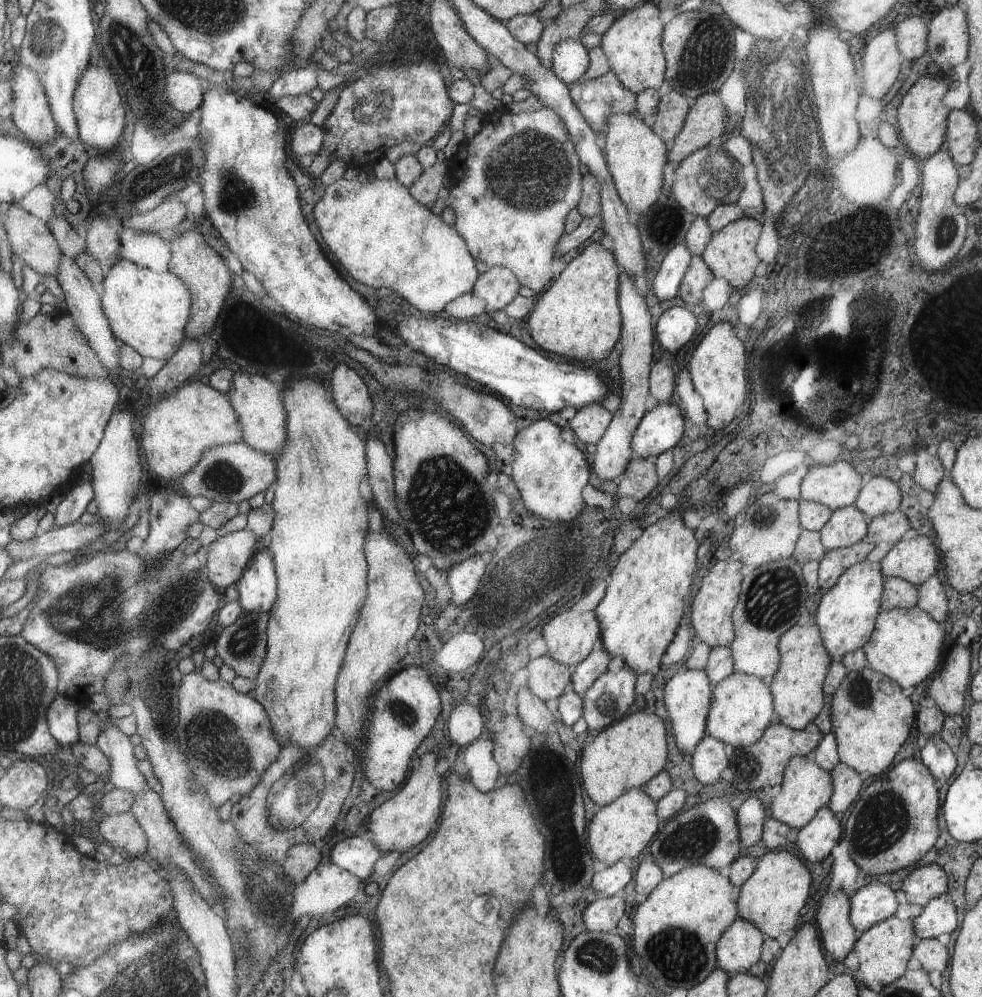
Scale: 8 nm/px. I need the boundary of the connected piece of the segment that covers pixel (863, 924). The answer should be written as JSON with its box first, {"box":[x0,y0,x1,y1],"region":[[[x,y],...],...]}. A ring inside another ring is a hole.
{"box":[849,884,897,934],"region":[[[867,884],[861,886],[851,898],[849,898],[849,920],[859,934],[873,928],[875,924],[881,924],[883,920],[889,920],[891,914],[897,908],[897,900],[893,896],[893,890],[883,884]]]}

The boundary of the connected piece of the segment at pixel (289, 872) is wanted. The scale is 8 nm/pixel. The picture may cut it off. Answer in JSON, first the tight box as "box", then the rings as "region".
{"box":[281,844,323,886],"region":[[[297,844],[293,850],[289,850],[289,860],[281,864],[283,874],[295,882],[295,886],[303,884],[309,874],[321,866],[323,854],[319,844]]]}

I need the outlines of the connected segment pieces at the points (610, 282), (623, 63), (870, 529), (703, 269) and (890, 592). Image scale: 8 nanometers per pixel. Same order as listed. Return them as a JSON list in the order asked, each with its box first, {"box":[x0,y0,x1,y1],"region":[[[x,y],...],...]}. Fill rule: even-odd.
[{"box":[529,244,623,360],"region":[[[589,244],[567,266],[559,268],[557,280],[551,288],[537,296],[537,310],[529,316],[533,340],[547,352],[573,356],[575,360],[603,360],[615,352],[615,344],[623,338],[623,312],[621,312],[621,266],[617,256],[607,252],[601,244]]]},{"box":[603,2,669,118],"region":[[[645,2],[633,12],[627,12],[623,18],[615,20],[613,26],[603,34],[603,50],[609,56],[611,68],[613,72],[617,72],[625,88],[637,94],[637,114],[641,118],[657,116],[661,106],[663,96],[657,90],[665,84],[667,68],[669,68],[663,48],[665,24],[667,24],[667,14],[659,10],[657,4]]]},{"box":[865,510,909,546],"region":[[[899,510],[897,512],[891,512],[891,514],[883,514],[883,516],[873,518],[867,524],[865,542],[867,544],[869,542],[871,544],[885,542],[885,544],[893,544],[895,546],[907,530],[909,530],[909,522],[907,522],[905,514],[901,514]]]},{"box":[679,256,715,304],"region":[[[693,256],[691,268],[681,284],[679,296],[687,302],[687,304],[703,304],[703,292],[705,288],[715,280],[713,270],[707,266],[703,256]]]},{"box":[881,578,917,612],"region":[[[885,578],[881,612],[889,612],[893,608],[911,610],[917,606],[917,588],[903,578]]]}]

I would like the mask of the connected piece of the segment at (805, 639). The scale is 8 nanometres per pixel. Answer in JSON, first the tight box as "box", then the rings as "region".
{"box":[767,624,849,732],"region":[[[795,624],[779,638],[779,654],[781,664],[777,672],[767,680],[767,686],[771,688],[775,700],[777,724],[783,724],[795,732],[803,732],[803,728],[807,728],[823,708],[823,694],[833,696],[849,670],[839,660],[833,660],[829,656],[817,626]]]}

